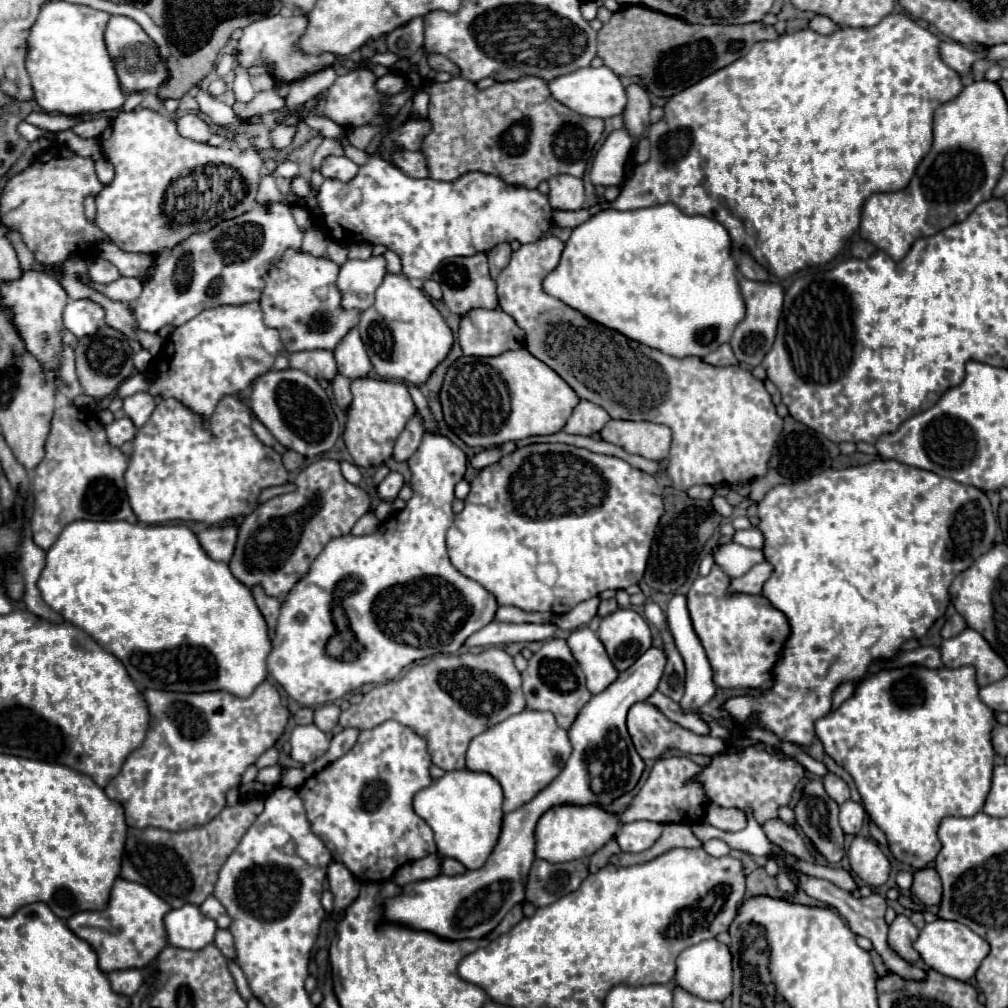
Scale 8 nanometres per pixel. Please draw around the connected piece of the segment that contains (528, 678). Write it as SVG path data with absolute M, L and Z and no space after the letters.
M565 639L547 641L529 659L529 667L521 675L523 675L523 693L527 699L527 707L537 711L551 711L563 729L569 729L573 725L583 705L591 699L591 693L585 687L585 673L579 667L577 659L573 657Z

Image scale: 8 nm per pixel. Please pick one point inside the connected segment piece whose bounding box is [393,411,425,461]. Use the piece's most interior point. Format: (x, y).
(410, 439)

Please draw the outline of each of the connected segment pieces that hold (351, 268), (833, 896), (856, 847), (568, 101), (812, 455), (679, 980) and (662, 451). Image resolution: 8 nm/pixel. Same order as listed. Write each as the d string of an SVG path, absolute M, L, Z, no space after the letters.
M371 257L365 261L347 261L341 265L337 289L341 293L341 309L367 309L373 305L377 287L385 277L385 257Z
M791 871L791 875L797 879L799 889L803 889L809 897L819 899L819 901L823 901L823 903L835 907L835 909L841 913L841 917L849 923L849 927L851 927L851 931L853 931L855 935L861 935L861 937L871 939L875 951L881 955L885 967L887 967L891 973L897 973L897 975L909 977L909 979L921 979L921 977L925 977L925 971L923 971L923 969L913 967L911 963L907 963L905 959L901 959L901 957L889 947L889 943L887 943L887 923L885 923L885 919L883 919L885 909L887 909L885 897L881 897L881 895L877 895L877 893L873 893L873 895L869 895L869 897L855 897L853 893L849 893L849 891L845 891L845 889L839 889L835 883L831 883L831 881L827 881L827 879L817 879L817 877L805 875L805 873L801 873L801 871Z
M859 835L853 839L849 847L849 861L851 861L851 871L873 887L883 885L891 871L891 863L881 851L881 847L873 839Z
M585 67L585 69L577 69L577 73L569 73L565 77L557 77L557 81L547 83L551 89L551 95L561 101L563 105L567 105L569 109L573 109L579 115L585 117L599 117L599 119L609 119L609 117L617 117L625 113L625 105L627 105L627 95L625 95L625 87L619 81L619 77L609 69L609 67Z
M785 417L785 425L783 425L783 431L781 431L781 437L779 437L779 441L777 441L777 445L775 445L775 449L773 449L773 455L771 455L771 459L769 459L769 465L767 465L767 475L757 477L757 479L751 481L751 493L749 493L749 497L739 497L739 495L733 493L733 495L729 497L729 503L731 503L733 507L739 505L743 499L751 499L751 501L759 503L759 501L765 497L765 493L767 493L771 487L775 487L775 485L805 481L805 479L813 477L813 475L829 469L829 467L831 467L831 461L833 461L837 455L839 455L839 447L837 447L835 443L831 443L827 437L811 431L809 427L797 423L797 421L791 419L791 417Z
M717 939L701 941L697 945L691 945L677 957L677 973L675 973L675 987L685 989L687 993L705 999L705 1001L725 1001L731 995L731 953L729 947L719 943Z
M609 421L601 429L601 437L613 445L623 447L627 453L637 453L651 461L663 461L669 455L673 433L667 425L657 425L657 423L649 423L649 421Z

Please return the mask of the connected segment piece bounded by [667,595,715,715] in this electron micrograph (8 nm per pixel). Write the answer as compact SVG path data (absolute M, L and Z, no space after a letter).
M673 595L673 599L669 601L669 607L667 607L667 623L669 623L669 631L673 635L673 641L675 641L675 647L679 649L683 661L685 661L685 667L687 667L687 681L685 681L685 695L681 699L681 709L683 713L695 713L699 711L713 695L715 695L715 683L713 683L713 671L711 671L711 665L707 661L707 655L705 655L705 649L701 647L701 643L697 641L697 635L693 633L693 625L691 625L691 619L689 619L689 611L687 611L687 603L685 603L685 595Z

